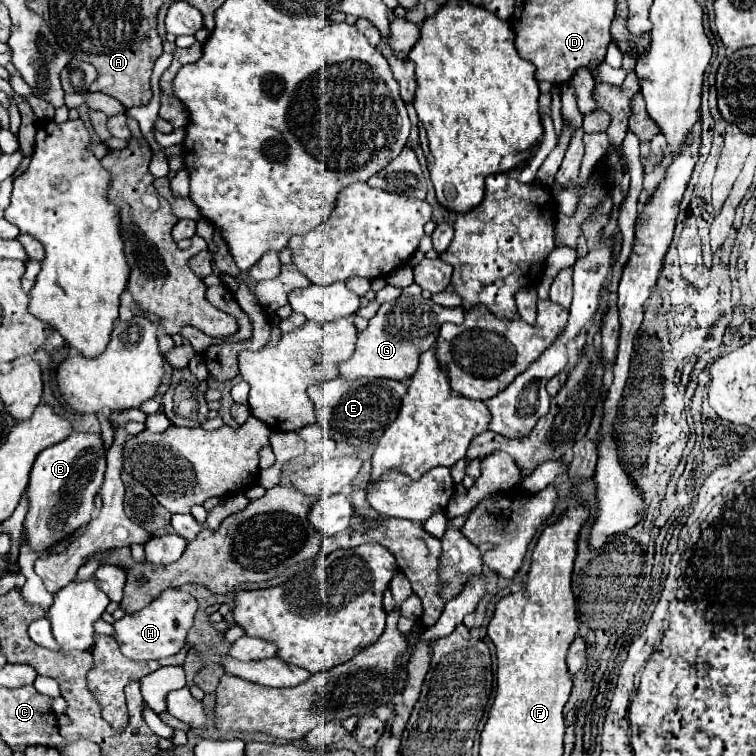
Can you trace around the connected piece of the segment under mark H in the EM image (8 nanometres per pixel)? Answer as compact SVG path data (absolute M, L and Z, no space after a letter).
M167 589L157 597L153 603L149 603L145 609L125 615L123 619L115 621L115 639L121 647L121 653L135 661L151 661L161 657L171 657L179 653L185 645L185 635L189 627L193 625L193 617L197 613L197 601L179 589Z

